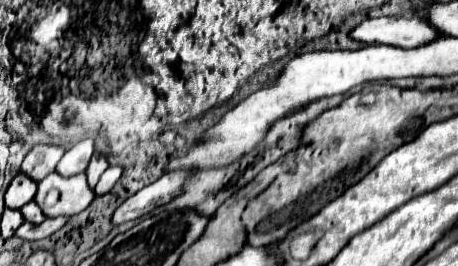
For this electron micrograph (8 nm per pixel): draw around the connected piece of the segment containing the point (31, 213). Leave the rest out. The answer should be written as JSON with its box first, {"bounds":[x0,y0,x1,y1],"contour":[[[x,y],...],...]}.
{"bounds":[22,200,46,224],"contour":[[[34,200],[22,208],[22,214],[24,214],[24,218],[26,218],[28,222],[32,222],[32,224],[40,224],[40,222],[46,218]]]}

